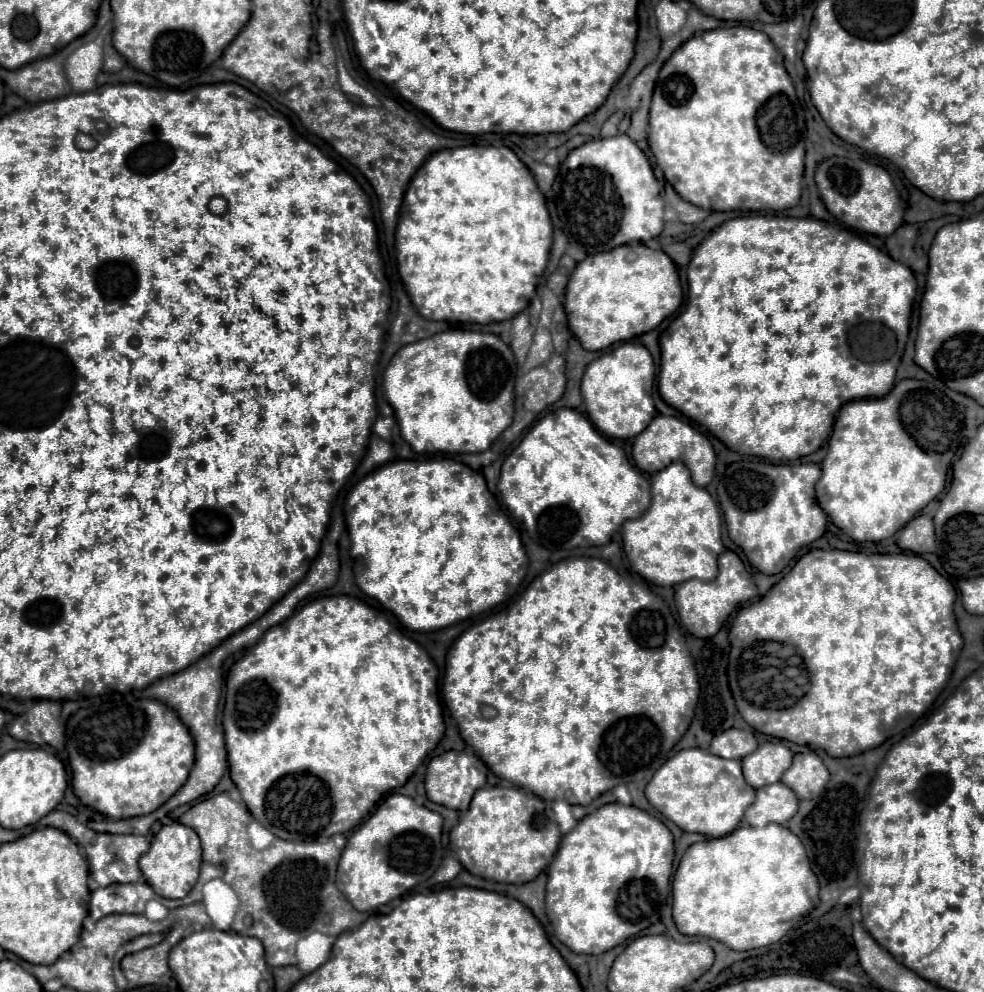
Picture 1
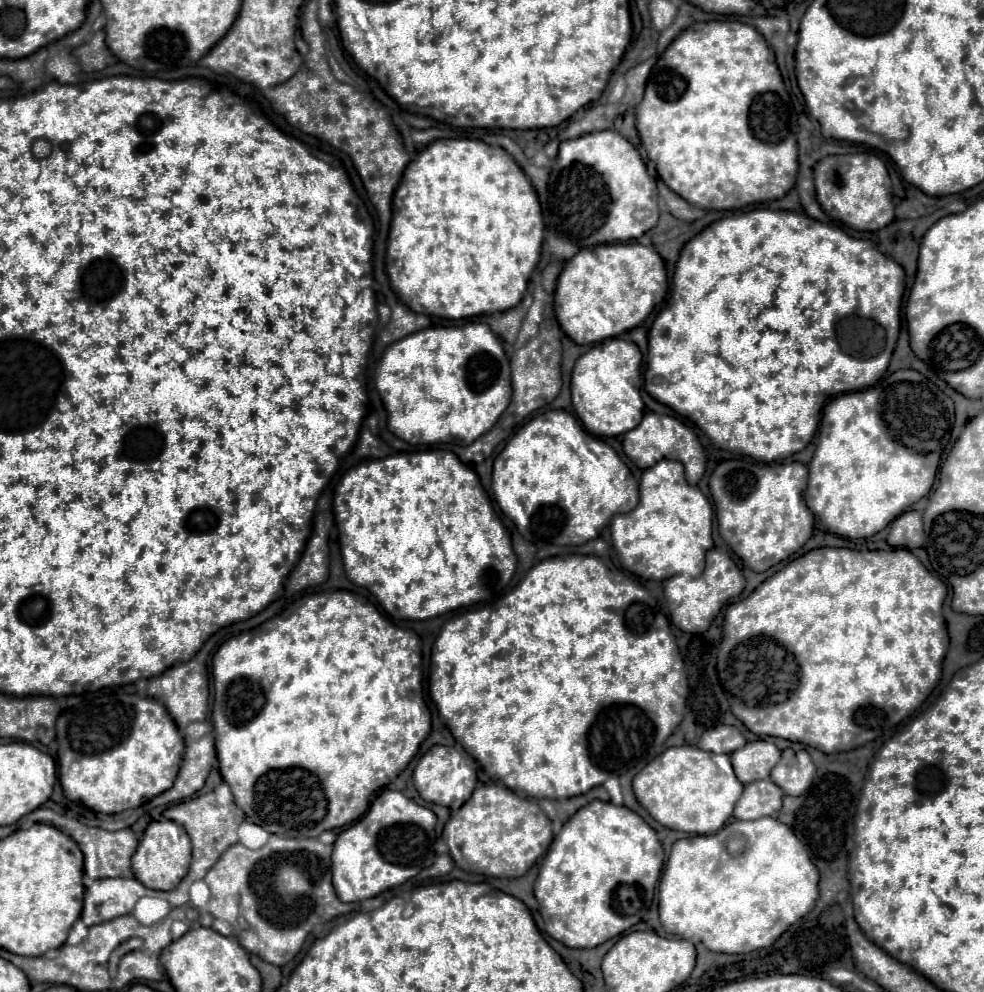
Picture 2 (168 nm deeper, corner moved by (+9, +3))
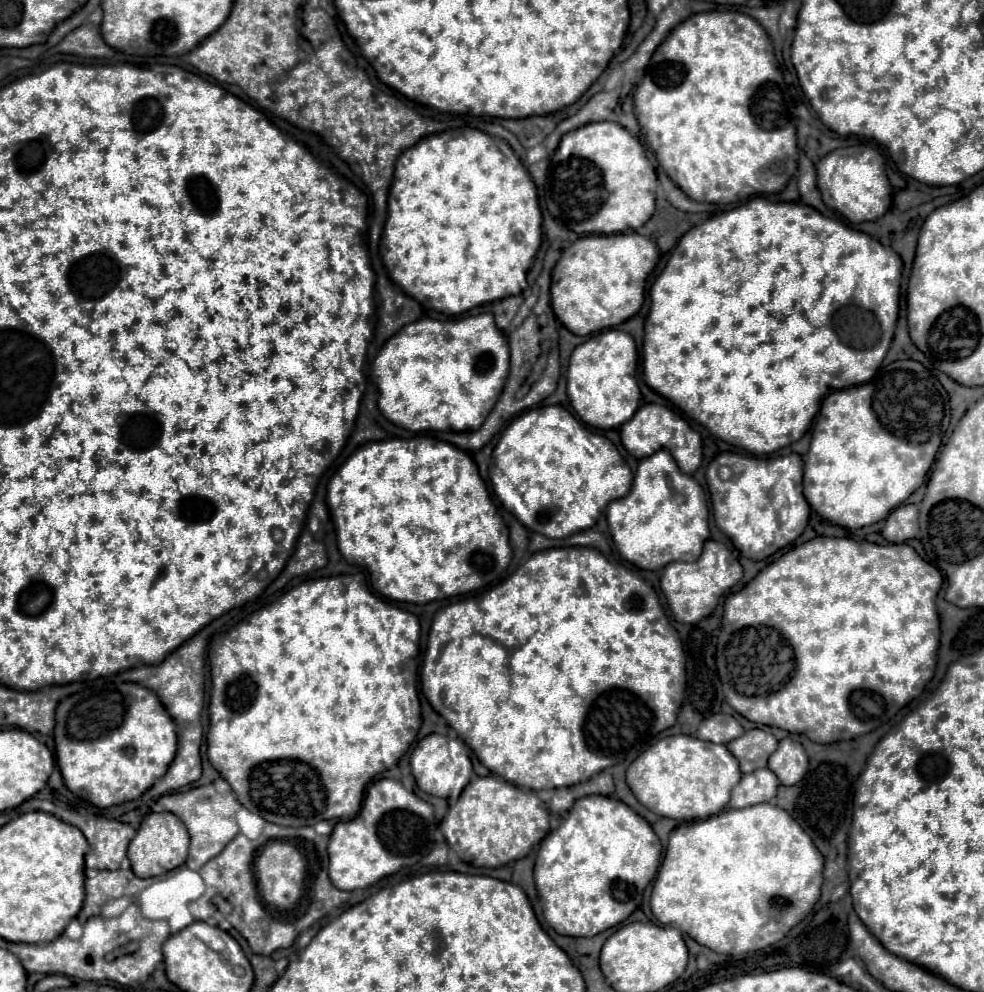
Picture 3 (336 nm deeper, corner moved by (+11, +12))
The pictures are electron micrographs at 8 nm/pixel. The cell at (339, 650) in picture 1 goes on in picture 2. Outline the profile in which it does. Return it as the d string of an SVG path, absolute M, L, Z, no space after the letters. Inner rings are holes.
M328 591L306 595L292 603L290 607L286 607L276 617L268 619L266 623L228 639L212 659L212 675L214 675L214 691L216 691L212 723L214 723L220 773L224 781L230 785L234 801L246 813L246 817L252 823L260 825L262 829L268 829L270 833L280 833L284 837L296 837L296 839L318 837L322 831L338 829L360 819L370 805L370 797L380 787L394 781L402 769L406 769L406 765L414 759L422 741L430 733L430 711L422 695L420 641L416 633L396 629L392 619L384 617L372 601L350 591ZM400 657L408 657L408 665L412 665L414 669L406 679L402 679L402 675L398 679L396 673L396 665L400 665Z

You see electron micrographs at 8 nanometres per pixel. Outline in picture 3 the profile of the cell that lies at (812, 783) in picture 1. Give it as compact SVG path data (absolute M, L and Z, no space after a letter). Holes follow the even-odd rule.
M784 738L778 744L778 750L770 756L768 768L780 778L784 786L798 784L808 770L808 756L800 742L792 738Z

